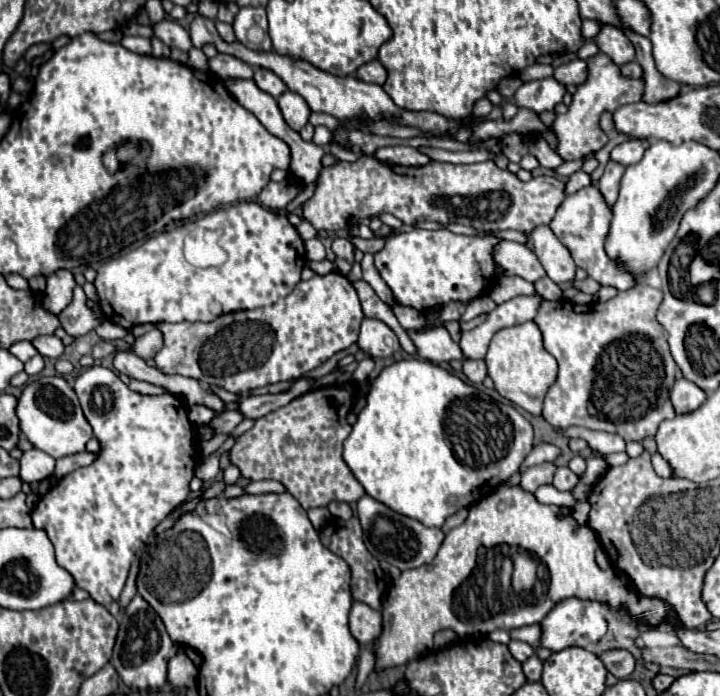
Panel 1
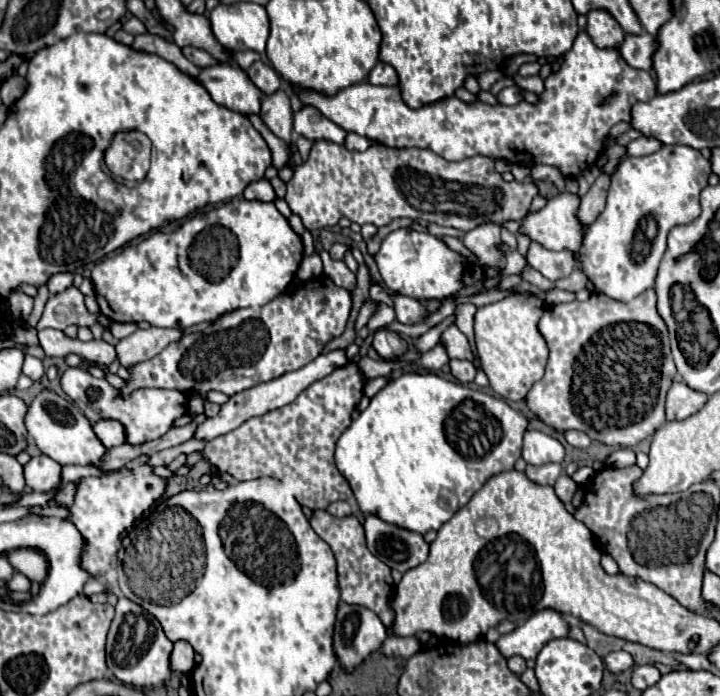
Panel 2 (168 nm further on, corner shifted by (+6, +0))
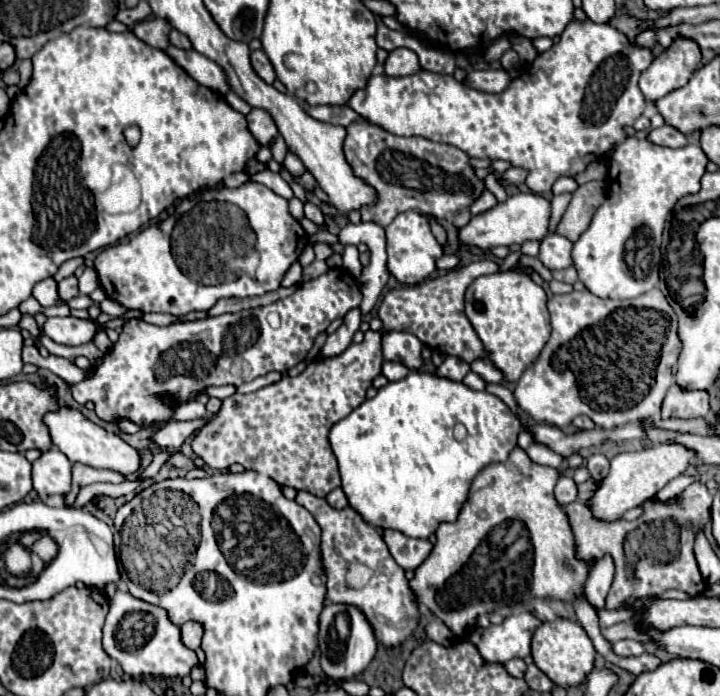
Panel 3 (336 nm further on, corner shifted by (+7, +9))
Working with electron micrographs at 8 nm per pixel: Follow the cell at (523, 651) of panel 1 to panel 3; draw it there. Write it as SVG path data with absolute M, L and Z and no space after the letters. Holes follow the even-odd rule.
M512 658L512 660L508 660L508 662L504 664L504 668L508 670L508 674L512 674L512 676L516 676L516 678L522 678L522 676L524 676L524 670L526 670L526 664L524 664L524 660L520 660L520 658Z

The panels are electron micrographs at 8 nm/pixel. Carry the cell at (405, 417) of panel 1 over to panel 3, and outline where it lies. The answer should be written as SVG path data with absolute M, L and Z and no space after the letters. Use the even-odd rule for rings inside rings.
M414 370L398 382L388 382L374 398L362 402L350 416L336 422L328 438L338 460L342 490L360 516L378 528L394 528L412 538L428 538L440 522L456 520L460 506L466 502L470 482L484 466L508 460L516 448L520 430L520 420L498 396L486 390L472 390L462 382L430 372ZM456 424L464 424L464 440L454 438Z

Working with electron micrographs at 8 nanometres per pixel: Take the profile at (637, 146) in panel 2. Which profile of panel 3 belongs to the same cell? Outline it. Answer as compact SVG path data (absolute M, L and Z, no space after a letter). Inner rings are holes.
M660 126L660 128L652 128L646 136L652 144L658 144L658 146L668 146L668 148L680 148L684 146L688 140L686 136L682 136L676 128L670 128L670 126Z

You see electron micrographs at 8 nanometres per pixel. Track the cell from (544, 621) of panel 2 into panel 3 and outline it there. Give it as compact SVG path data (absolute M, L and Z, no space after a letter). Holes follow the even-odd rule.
M520 612L508 616L498 626L484 630L473 628L468 633L468 640L478 646L486 662L504 664L510 658L526 658L530 654L530 640L540 624L542 620L538 620L532 612Z

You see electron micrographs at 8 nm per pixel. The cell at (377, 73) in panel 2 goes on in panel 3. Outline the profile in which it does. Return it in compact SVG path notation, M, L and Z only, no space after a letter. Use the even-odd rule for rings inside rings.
M396 48L384 62L384 74L388 76L410 76L420 70L418 56L408 48Z

